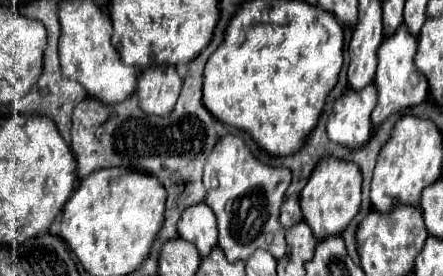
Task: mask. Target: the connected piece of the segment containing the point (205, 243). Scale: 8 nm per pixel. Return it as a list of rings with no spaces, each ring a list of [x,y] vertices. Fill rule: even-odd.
[[[195,203],[187,207],[179,219],[179,237],[193,243],[201,257],[209,255],[211,247],[217,245],[217,227],[211,207],[205,203]]]

